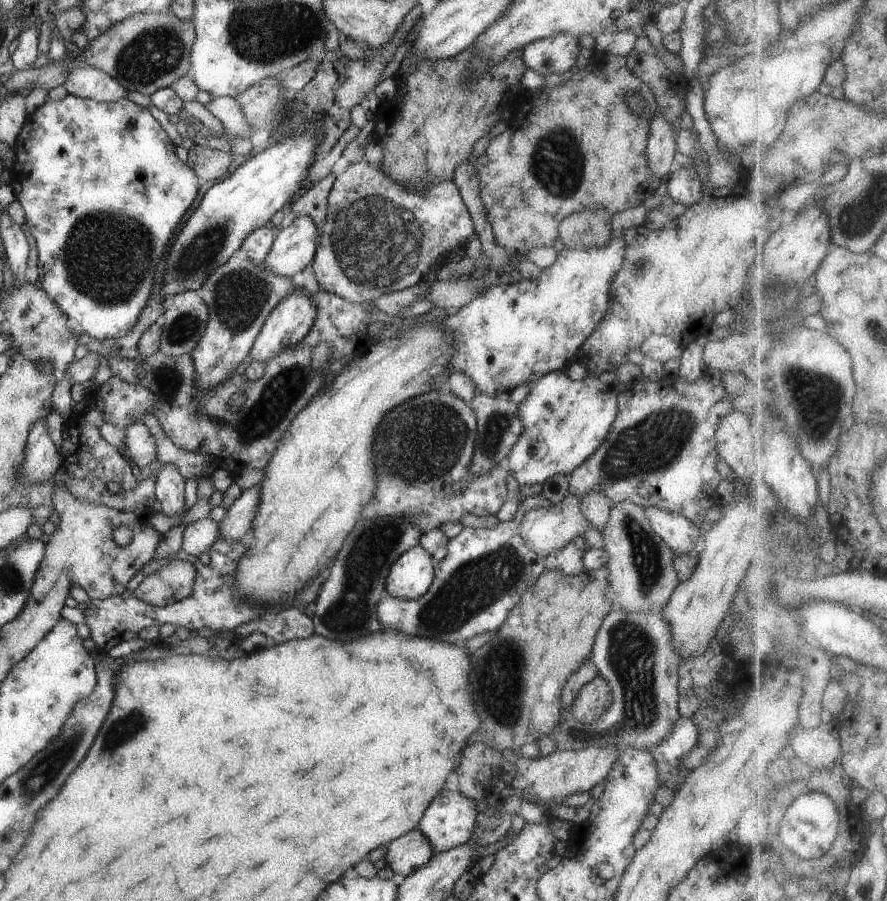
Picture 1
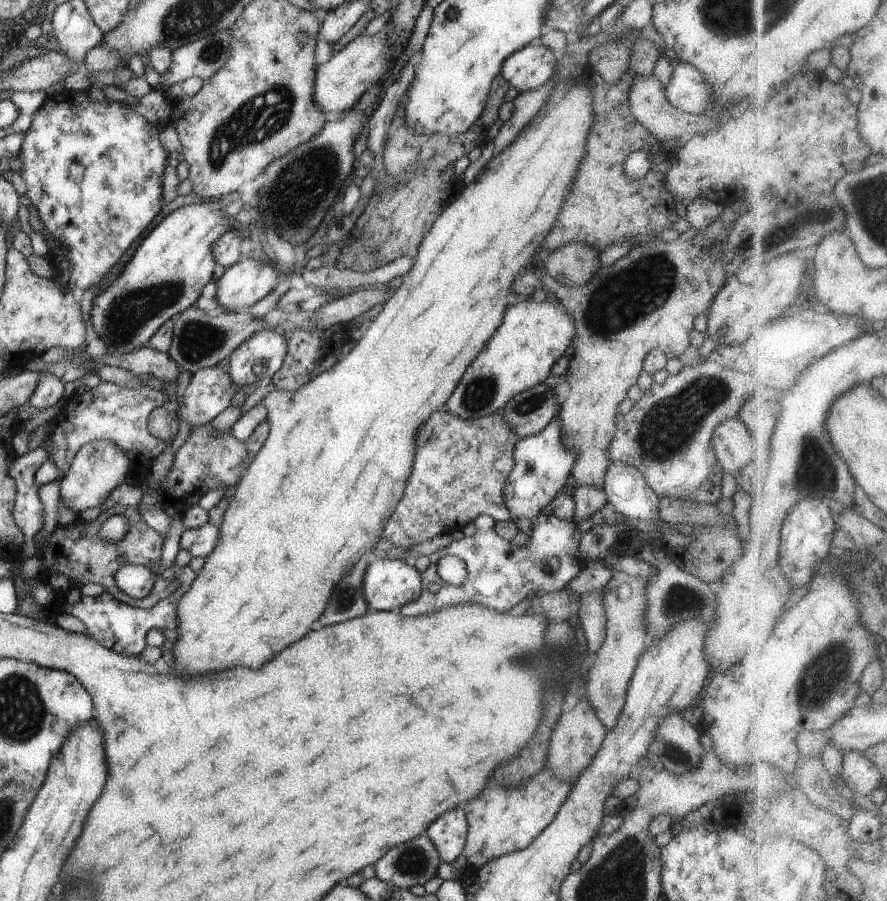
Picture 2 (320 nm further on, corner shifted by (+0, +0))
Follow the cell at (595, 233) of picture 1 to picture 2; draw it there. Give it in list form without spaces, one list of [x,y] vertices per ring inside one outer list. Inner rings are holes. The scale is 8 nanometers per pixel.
[[[568,242],[550,251],[539,267],[558,284],[580,286],[598,273],[598,268],[601,268],[600,256],[601,253],[594,246]]]

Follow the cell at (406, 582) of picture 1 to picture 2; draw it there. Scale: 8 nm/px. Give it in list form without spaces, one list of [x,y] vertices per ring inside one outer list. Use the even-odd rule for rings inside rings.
[[[371,559],[364,574],[364,600],[369,610],[394,611],[418,600],[422,576],[412,561]]]

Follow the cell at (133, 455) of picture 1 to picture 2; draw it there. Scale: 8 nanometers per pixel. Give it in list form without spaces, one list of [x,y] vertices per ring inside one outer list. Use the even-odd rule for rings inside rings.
[[[96,440],[84,444],[75,455],[70,468],[60,482],[62,502],[79,514],[88,508],[101,506],[110,497],[110,492],[120,486],[129,476],[130,460],[128,454],[114,442]]]

